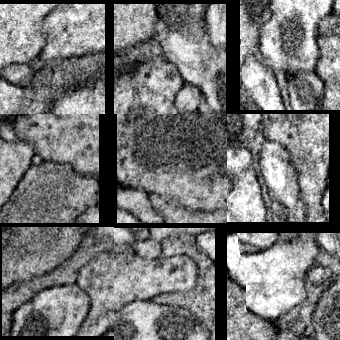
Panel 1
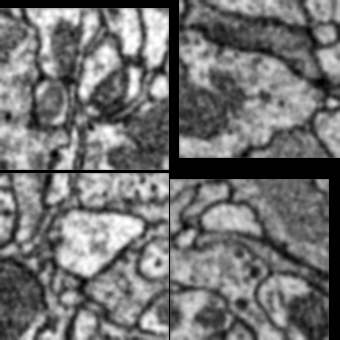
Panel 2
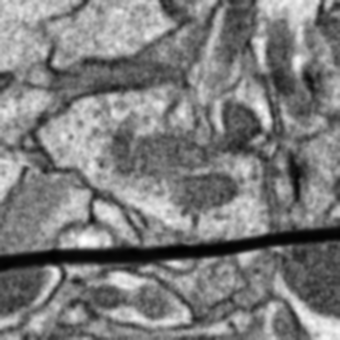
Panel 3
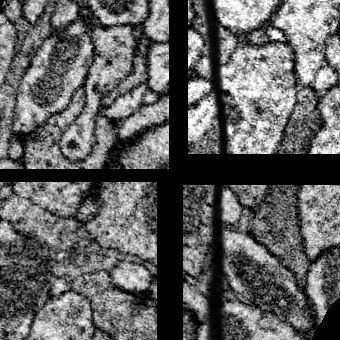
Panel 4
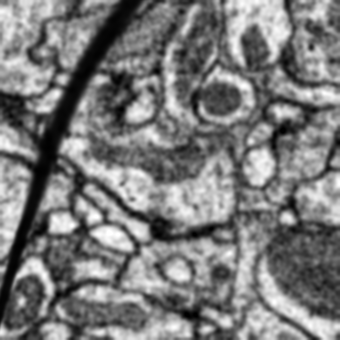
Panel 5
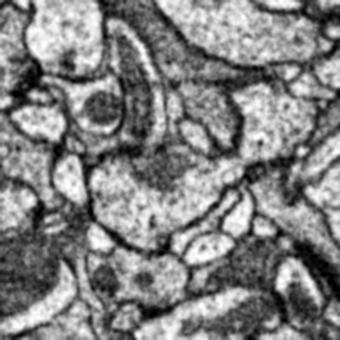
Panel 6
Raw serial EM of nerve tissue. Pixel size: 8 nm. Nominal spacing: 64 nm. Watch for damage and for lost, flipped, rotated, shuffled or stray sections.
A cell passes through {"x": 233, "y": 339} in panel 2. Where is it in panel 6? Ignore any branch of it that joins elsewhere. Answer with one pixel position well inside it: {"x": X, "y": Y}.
{"x": 289, "y": 339}

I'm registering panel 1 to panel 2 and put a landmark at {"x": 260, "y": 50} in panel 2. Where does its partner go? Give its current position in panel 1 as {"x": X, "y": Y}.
{"x": 86, "y": 88}

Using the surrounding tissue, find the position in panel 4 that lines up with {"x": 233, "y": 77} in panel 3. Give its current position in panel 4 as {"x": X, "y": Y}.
{"x": 235, "y": 279}

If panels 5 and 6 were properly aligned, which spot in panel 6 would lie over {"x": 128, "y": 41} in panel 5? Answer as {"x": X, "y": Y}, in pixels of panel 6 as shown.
{"x": 187, "y": 52}

